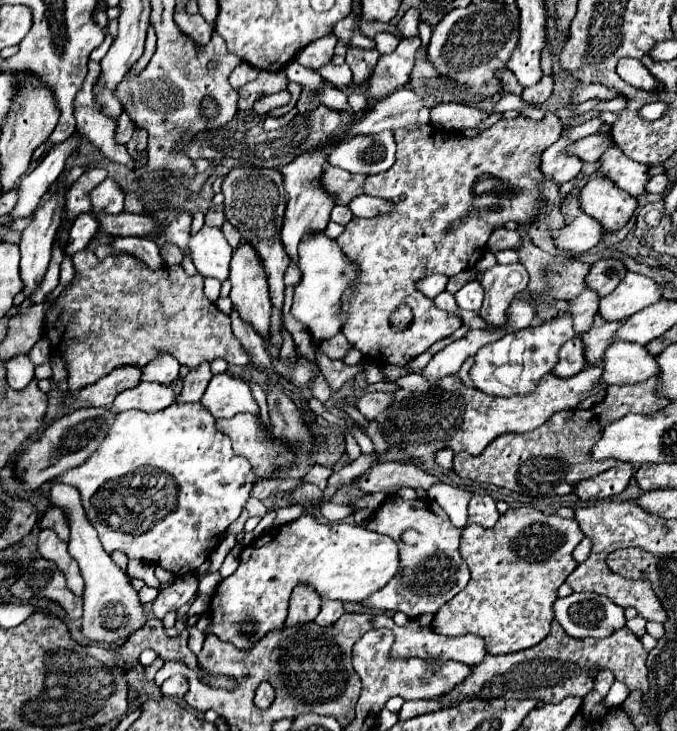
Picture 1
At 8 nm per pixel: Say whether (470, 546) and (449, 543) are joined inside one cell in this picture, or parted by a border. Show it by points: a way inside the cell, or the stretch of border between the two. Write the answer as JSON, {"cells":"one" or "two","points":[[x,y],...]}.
{"cells":"two","points":[[451,599],[457,593],[460,593],[471,580],[469,566],[467,562],[462,560],[460,552],[462,528]]}

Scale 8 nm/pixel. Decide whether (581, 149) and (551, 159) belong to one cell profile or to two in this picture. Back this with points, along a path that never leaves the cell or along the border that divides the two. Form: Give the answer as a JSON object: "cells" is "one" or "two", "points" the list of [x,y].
{"cells":"two","points":[[572,142],[572,146],[566,148],[566,154],[574,156],[574,158],[579,158],[583,162]]}

